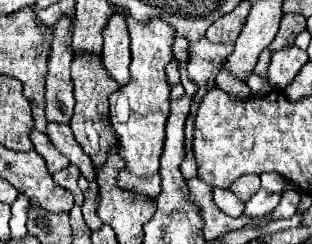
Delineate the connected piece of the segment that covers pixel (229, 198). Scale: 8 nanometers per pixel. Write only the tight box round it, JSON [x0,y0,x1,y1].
[213,189,243,209]

